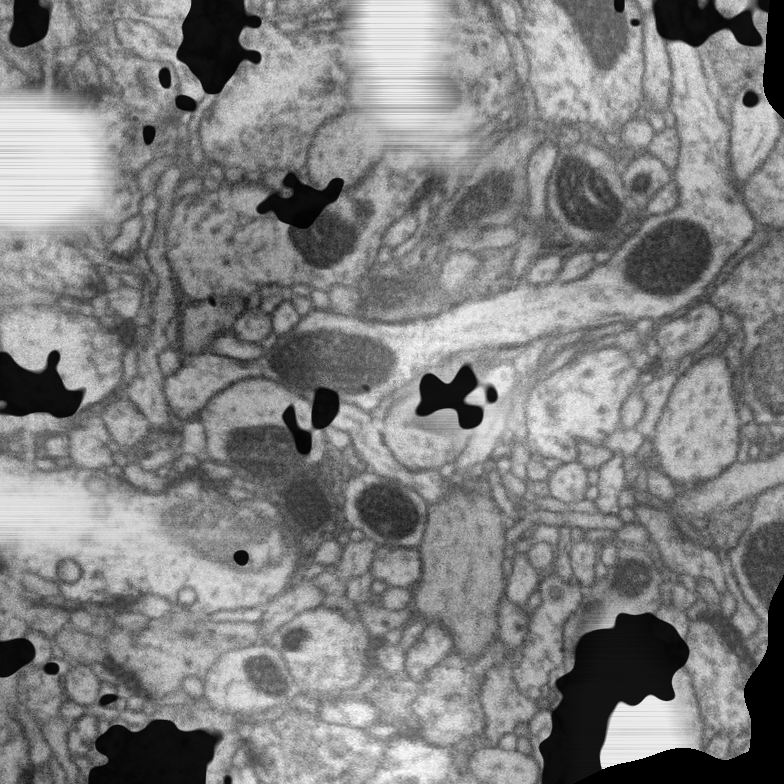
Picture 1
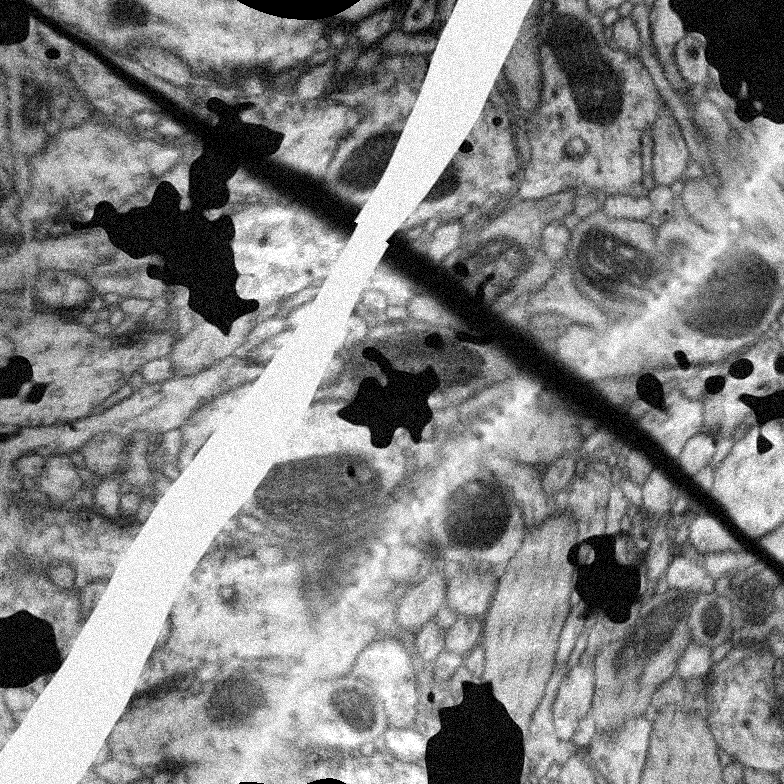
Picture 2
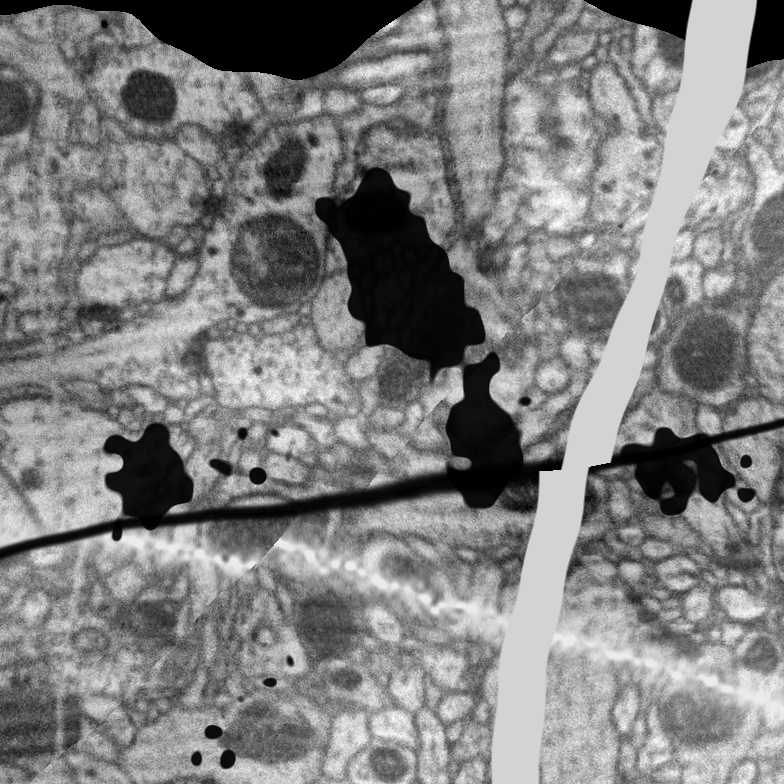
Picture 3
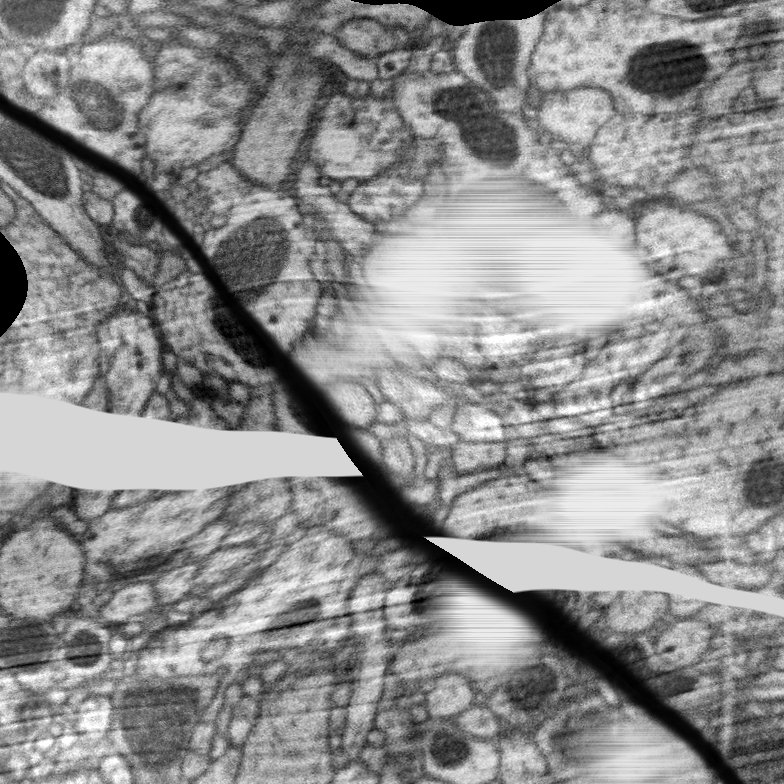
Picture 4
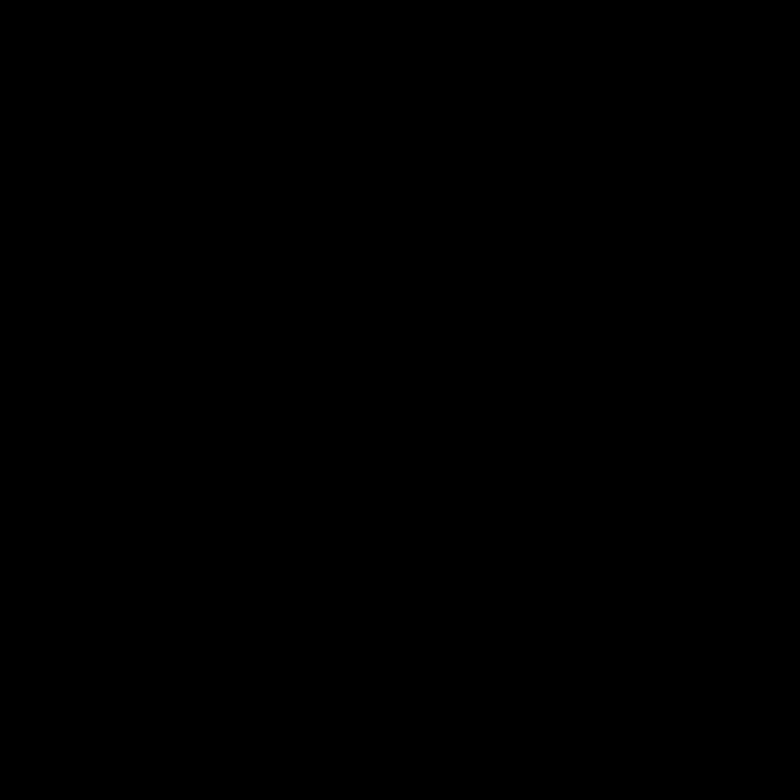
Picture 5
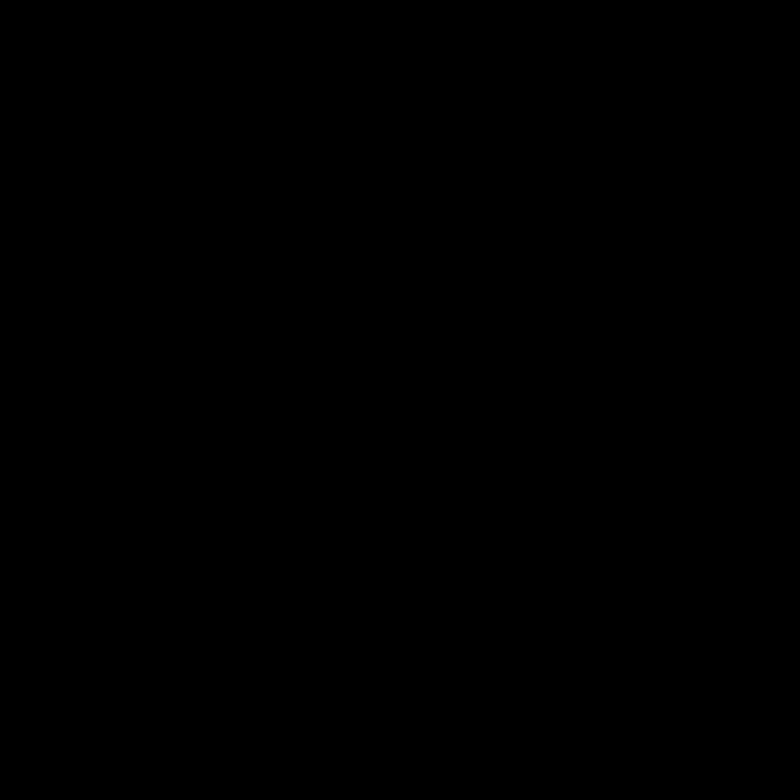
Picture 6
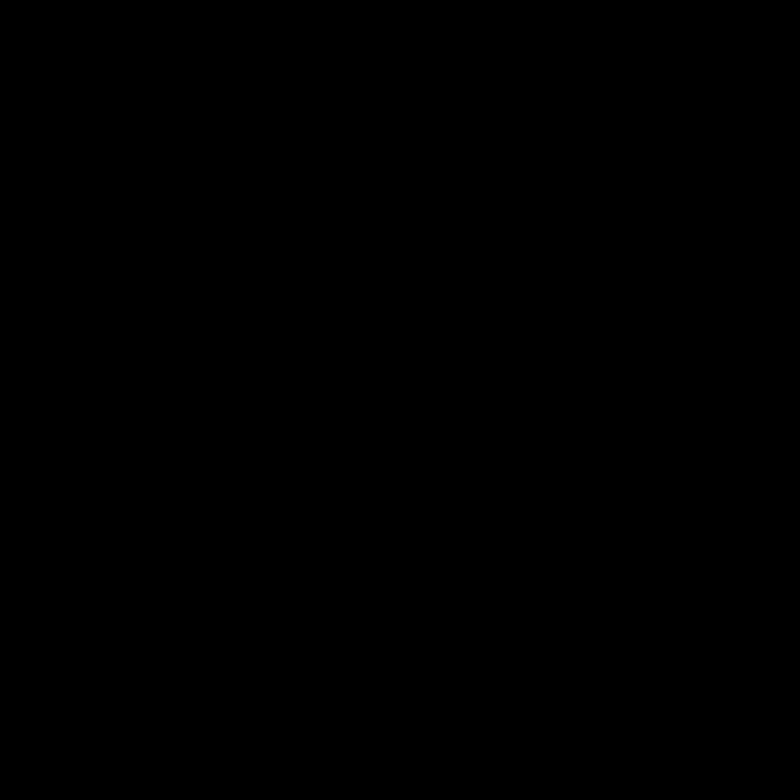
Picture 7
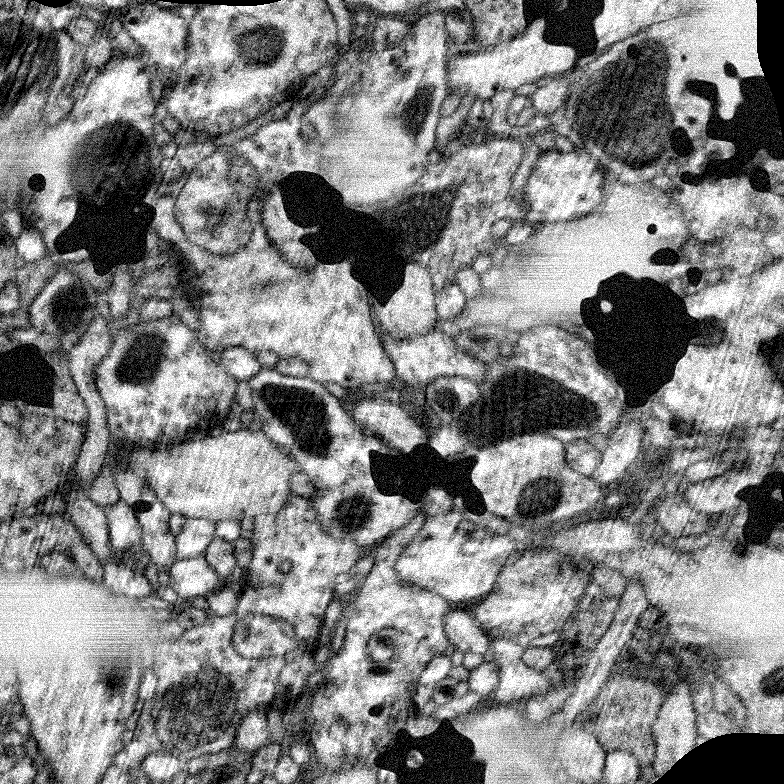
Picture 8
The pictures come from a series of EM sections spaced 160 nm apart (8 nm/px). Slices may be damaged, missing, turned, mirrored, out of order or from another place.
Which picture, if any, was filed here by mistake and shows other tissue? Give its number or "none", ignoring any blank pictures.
none

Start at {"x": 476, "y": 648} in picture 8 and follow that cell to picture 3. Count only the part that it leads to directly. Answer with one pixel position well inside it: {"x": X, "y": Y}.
{"x": 383, "y": 775}

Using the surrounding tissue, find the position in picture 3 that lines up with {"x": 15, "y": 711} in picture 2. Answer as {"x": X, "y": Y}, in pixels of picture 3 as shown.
{"x": 102, "y": 751}

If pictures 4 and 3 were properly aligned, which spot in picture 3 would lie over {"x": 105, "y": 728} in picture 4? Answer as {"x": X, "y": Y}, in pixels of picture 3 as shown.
{"x": 759, "y": 740}

